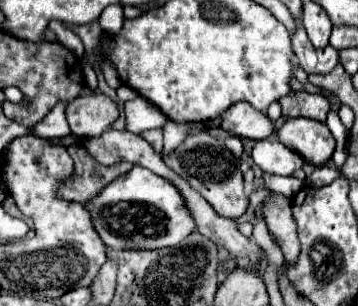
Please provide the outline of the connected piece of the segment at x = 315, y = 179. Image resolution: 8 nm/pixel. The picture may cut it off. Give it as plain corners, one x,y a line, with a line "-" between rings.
315,168
313,174
307,178
307,184
309,184
309,186
325,186
325,184
333,182
335,176
337,176
337,178
341,176
339,168

